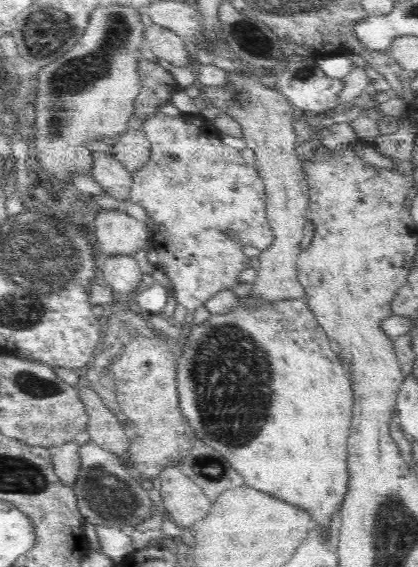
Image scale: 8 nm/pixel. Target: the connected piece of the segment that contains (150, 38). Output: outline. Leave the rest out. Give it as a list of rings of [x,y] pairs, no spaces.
[[[153,24],[144,31],[146,46],[155,53],[156,57],[168,61],[176,67],[191,64],[191,59],[186,51],[185,42],[171,29]]]

